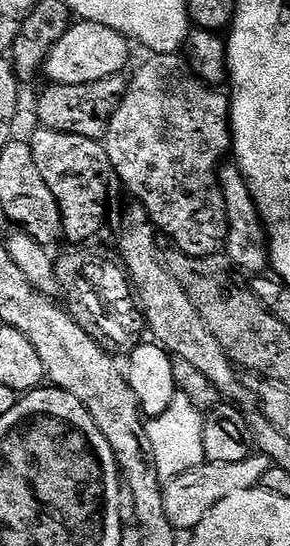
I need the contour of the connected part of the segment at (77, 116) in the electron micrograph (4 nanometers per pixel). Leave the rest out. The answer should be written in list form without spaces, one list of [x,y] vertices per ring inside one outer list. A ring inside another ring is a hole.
[[[122,73],[114,74],[109,79],[109,85],[103,82],[90,82],[87,86],[85,84],[69,84],[68,86],[48,85],[46,87],[48,90],[39,98],[39,118],[43,121],[40,123],[48,130],[76,134],[86,138],[106,139],[106,134],[108,137],[109,131],[113,126],[113,115],[117,109],[116,104],[122,102],[129,89],[128,79],[123,79],[123,77]]]

